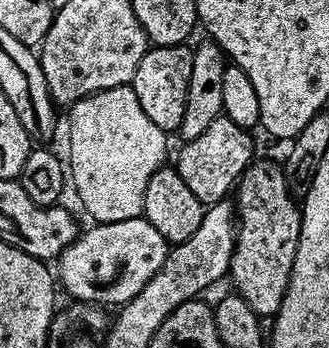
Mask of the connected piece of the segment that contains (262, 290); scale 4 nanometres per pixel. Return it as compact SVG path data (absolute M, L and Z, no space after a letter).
M255 159L250 162L249 167L243 171L242 176L238 179L236 186L236 197L238 193L238 201L236 200L236 236L234 238L234 254L230 260L230 272L228 274L229 280L234 280L234 285L239 296L248 303L248 307L252 307L252 311L259 315L273 315L278 312L280 303L284 299L286 294L286 288L290 282L290 272L294 266L294 260L296 259L296 247L298 246L298 240L302 234L302 210L299 202L296 200L293 193L291 193L288 183L286 182L286 170L281 164L278 165L274 161L261 161L261 159Z

